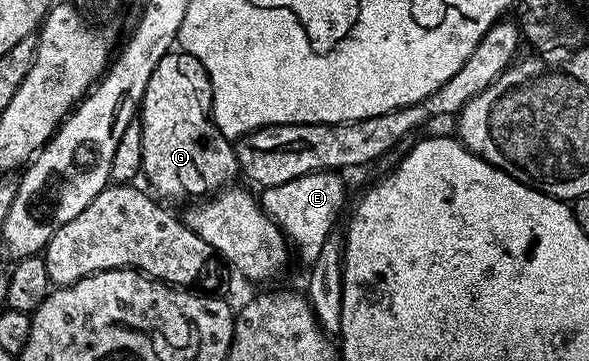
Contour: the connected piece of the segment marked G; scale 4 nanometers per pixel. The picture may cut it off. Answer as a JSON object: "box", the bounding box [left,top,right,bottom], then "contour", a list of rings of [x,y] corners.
{"box":[140,50,239,201],"contour":[[[171,50],[167,56],[160,58],[160,66],[152,70],[152,78],[148,78],[148,90],[144,90],[144,98],[140,105],[140,123],[142,125],[141,175],[144,180],[146,176],[147,182],[150,183],[149,191],[155,197],[163,201],[182,200],[185,196],[206,198],[227,187],[233,181],[230,179],[239,175],[234,144],[226,139],[226,133],[220,131],[212,119],[210,76],[192,54]]]}

